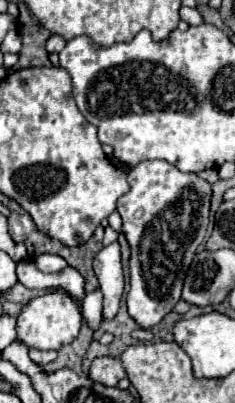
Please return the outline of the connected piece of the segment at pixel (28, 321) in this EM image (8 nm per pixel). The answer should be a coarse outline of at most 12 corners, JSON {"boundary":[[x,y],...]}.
{"boundary":[[64,287],[24,303],[16,323],[28,347],[72,343],[82,311]]}

